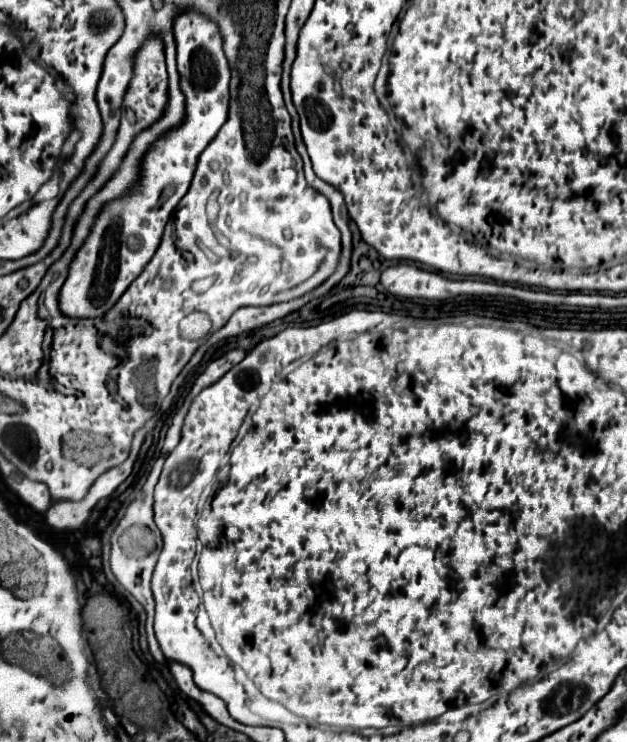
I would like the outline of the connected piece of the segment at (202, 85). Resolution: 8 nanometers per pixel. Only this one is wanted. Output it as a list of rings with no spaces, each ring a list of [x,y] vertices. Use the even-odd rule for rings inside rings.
[[[181,12],[179,16],[175,16],[173,34],[175,34],[175,44],[177,44],[177,68],[183,78],[181,90],[187,100],[185,120],[181,126],[167,132],[159,142],[155,142],[155,146],[145,154],[143,174],[137,186],[133,188],[133,194],[110,201],[97,216],[89,238],[85,240],[83,248],[77,252],[75,260],[71,262],[69,278],[63,284],[57,298],[61,314],[67,318],[103,318],[117,304],[119,296],[123,296],[123,292],[147,266],[147,260],[151,260],[151,256],[155,254],[155,248],[159,246],[165,224],[169,222],[179,200],[187,194],[187,188],[193,180],[193,172],[197,168],[197,160],[203,148],[207,148],[207,144],[217,136],[221,126],[227,122],[229,98],[231,98],[229,94],[231,72],[229,72],[227,56],[223,52],[223,36],[219,36],[219,26],[213,20],[209,20],[209,16],[203,16],[203,12]],[[95,264],[97,264],[97,288],[85,288],[85,280],[95,280]]]

